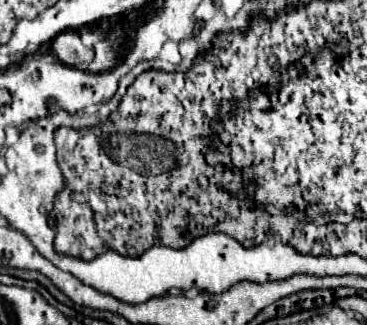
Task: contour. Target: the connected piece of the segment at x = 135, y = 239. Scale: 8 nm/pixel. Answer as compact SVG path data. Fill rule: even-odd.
M151 70L143 72L127 90L119 108L109 116L109 122L89 130L71 130L59 128L55 132L57 162L65 176L65 188L59 192L53 208L53 224L57 230L55 250L65 256L81 258L85 262L95 256L117 250L119 254L139 256L151 248L151 244L165 244L171 248L185 248L191 240L215 232L215 214L213 210L225 206L225 198L233 198L239 204L247 200L249 190L241 188L229 192L215 178L213 166L207 164L203 148L211 142L213 124L221 120L221 112L231 112L241 100L203 100L199 90L183 90L183 86L169 86L169 74ZM125 140L133 142L135 148L125 148ZM91 200L103 200L103 208L93 210Z

